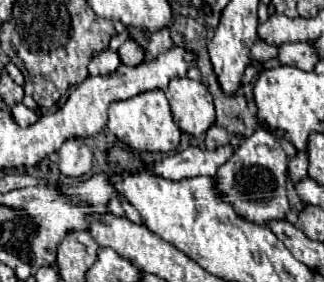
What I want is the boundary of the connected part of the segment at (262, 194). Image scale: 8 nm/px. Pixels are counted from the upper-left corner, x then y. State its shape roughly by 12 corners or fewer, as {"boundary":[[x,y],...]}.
{"boundary":[[261,124],[217,170],[255,224],[289,210],[287,154]]}

